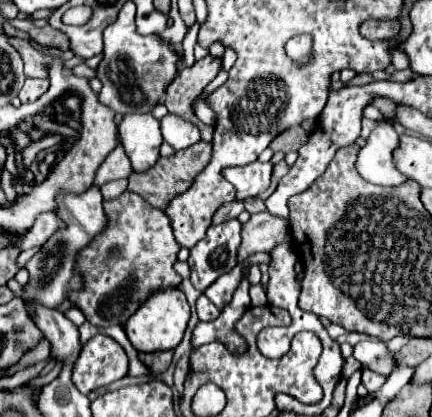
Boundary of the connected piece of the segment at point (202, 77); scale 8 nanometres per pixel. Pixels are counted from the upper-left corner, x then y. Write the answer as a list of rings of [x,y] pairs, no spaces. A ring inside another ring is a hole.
[[[204,56],[202,60],[194,62],[194,66],[184,66],[180,70],[180,78],[176,78],[170,86],[168,86],[168,94],[164,96],[164,106],[168,108],[168,112],[190,120],[198,126],[202,140],[210,142],[212,140],[212,126],[202,124],[196,114],[190,108],[190,102],[208,86],[208,82],[212,82],[216,78],[216,74],[220,72],[220,58],[214,56]]]

